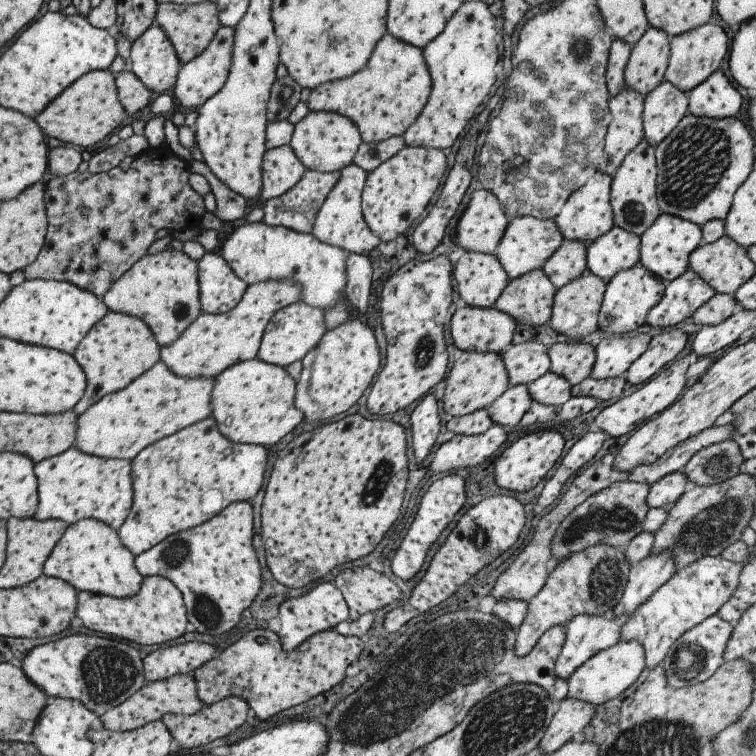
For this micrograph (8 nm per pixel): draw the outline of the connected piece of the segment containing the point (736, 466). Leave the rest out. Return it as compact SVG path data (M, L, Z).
M727 439L700 450L688 460L682 472L696 485L714 486L737 476L744 462L738 444Z

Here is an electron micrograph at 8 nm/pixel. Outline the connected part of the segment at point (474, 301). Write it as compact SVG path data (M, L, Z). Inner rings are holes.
M466 250L453 268L453 281L462 304L489 308L511 281L495 255Z

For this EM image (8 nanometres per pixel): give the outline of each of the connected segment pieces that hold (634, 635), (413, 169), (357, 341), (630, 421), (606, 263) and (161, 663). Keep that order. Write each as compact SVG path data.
M704 556L682 568L658 588L622 626L620 642L638 640L644 648L645 668L656 668L671 650L676 640L680 639L688 630L701 624L706 618L717 615L734 594L738 586L738 578L742 572L742 562L730 562L722 556Z
M405 145L398 154L367 174L361 210L367 226L381 241L394 240L410 229L438 190L446 168L447 151Z
M354 318L327 330L320 343L308 352L301 364L303 367L297 381L295 406L304 414L303 420L306 422L328 420L348 412L366 392L380 368L378 342L370 326Z
M689 355L674 360L658 376L654 376L651 380L648 380L640 390L636 390L633 394L625 396L617 402L614 402L614 404L604 408L596 416L594 429L603 431L609 437L615 437L621 442L634 433L642 424L645 424L656 415L661 414L668 406L671 406L678 400L678 396L686 388L686 376L690 366Z
M618 226L587 245L587 270L604 281L639 263L641 238Z
M186 642L158 648L142 660L144 676L148 682L155 682L180 673L193 674L212 660L214 652L215 649L204 642Z

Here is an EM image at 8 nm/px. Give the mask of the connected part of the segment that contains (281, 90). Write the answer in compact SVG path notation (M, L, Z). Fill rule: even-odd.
M290 75L277 79L267 105L268 122L287 120L291 111L300 102L301 90L302 87L297 85Z

